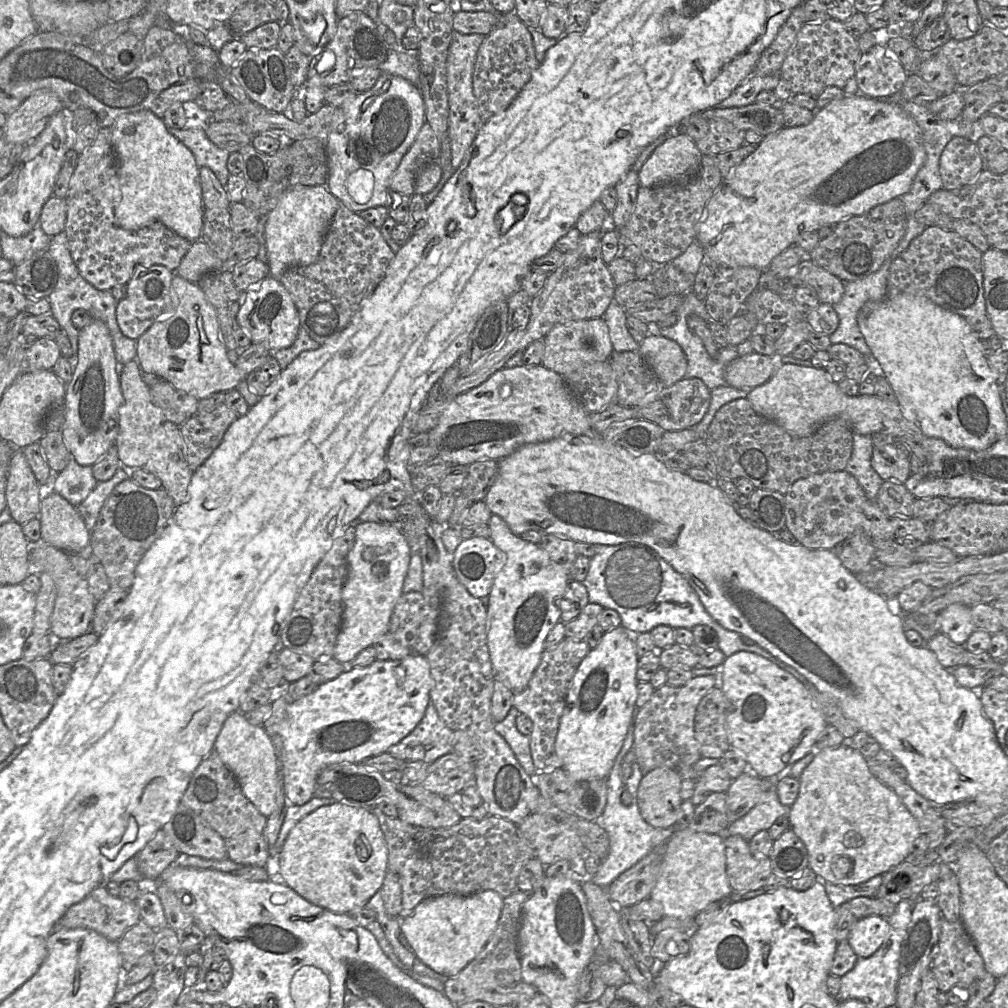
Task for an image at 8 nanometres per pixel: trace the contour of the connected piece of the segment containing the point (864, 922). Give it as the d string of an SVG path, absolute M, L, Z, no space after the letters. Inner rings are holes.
M871 915L855 923L847 940L858 958L868 958L883 945L889 931L887 919Z

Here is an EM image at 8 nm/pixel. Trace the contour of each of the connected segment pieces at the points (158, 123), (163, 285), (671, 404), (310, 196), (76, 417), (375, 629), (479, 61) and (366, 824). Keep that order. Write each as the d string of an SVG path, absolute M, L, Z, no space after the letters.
M148 110L119 116L111 129L111 142L117 161L121 200L115 209L118 227L134 231L160 222L190 242L201 239L204 201L199 168L192 152L169 131L163 119Z
M138 266L126 284L126 296L117 303L117 323L127 338L137 341L156 320L169 318L177 308L177 297L173 292L174 272L165 266Z
M697 378L682 379L671 386L661 387L657 391L657 393L654 395L653 399L650 402L646 403L645 405L642 405L642 406L623 406L623 407L636 407L636 409L637 409L636 419L643 419L643 420L647 420L649 422L652 422L654 424L657 424L659 427L661 427L665 431L679 431L679 430L683 430L683 429L693 428L703 419L703 417L705 416L706 412L708 411L709 405L710 405L710 401L711 401L710 391L711 390L709 390L707 388L707 386L703 383L703 381L701 381L700 379L697 379Z
M326 186L294 187L281 196L275 208L266 215L266 256L270 276L280 279L290 268L316 262L339 204Z
M93 319L79 331L77 364L64 397L62 435L71 457L82 466L93 466L115 445L122 404L119 372L109 330L104 322Z
M356 522L355 539L348 552L348 570L342 588L343 615L333 652L333 658L350 663L364 648L389 632L390 618L402 594L403 582L408 570L411 551L400 528L390 522Z
M516 13L501 14L498 25L485 36L480 45L474 64L473 92L482 124L513 102L540 64L535 56L530 29Z
M335 801L320 806L290 830L278 854L280 880L311 903L336 913L361 909L382 888L388 849L370 808Z

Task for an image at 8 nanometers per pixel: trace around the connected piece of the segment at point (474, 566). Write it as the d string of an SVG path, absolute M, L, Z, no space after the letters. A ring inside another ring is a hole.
M490 538L463 539L453 553L455 575L477 598L490 594L494 579L504 564L505 554Z

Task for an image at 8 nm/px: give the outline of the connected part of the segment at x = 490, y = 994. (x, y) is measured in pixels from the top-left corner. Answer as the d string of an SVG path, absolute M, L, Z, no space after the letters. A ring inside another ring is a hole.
M518 889L504 898L496 930L484 949L456 977L444 981L443 993L454 1005L472 1001L485 1001L492 1006L515 1006L518 1002L539 993L535 986L522 981L521 960L518 950L518 932L523 905L528 897L527 892ZM501 970L509 972L517 984L513 987L500 986L496 981L496 974Z

